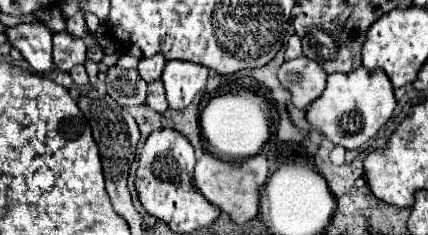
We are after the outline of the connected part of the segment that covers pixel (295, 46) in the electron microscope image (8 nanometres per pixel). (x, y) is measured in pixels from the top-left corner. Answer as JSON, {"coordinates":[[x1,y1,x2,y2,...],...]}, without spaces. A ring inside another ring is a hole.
{"coordinates":[[293,35,293,37,289,39,287,51,285,51,285,59,291,61,291,59,301,57,301,55,303,55,303,51,301,51,301,37,299,37,299,35]]}

